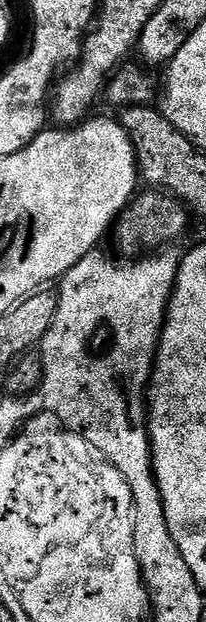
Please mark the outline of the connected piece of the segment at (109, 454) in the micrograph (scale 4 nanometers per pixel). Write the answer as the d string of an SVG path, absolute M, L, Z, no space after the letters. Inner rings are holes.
M169 248L136 260L121 260L125 262L116 266L111 259L99 255L97 252L88 254L60 279L57 315L43 341L47 351L45 369L53 374L53 390L73 390L73 398L69 398L73 406L69 406L69 414L65 414L64 425L76 430L85 446L93 446L121 478L128 478L133 470L145 470L145 462L153 465L151 430L147 425L147 387L155 374L161 331L165 329L183 258Z

